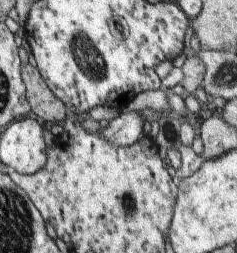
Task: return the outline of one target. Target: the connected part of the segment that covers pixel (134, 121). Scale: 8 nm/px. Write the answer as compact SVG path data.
M139 112L121 113L109 121L107 127L99 130L100 135L118 147L130 147L142 138L142 131L147 131L148 124L144 118Z

